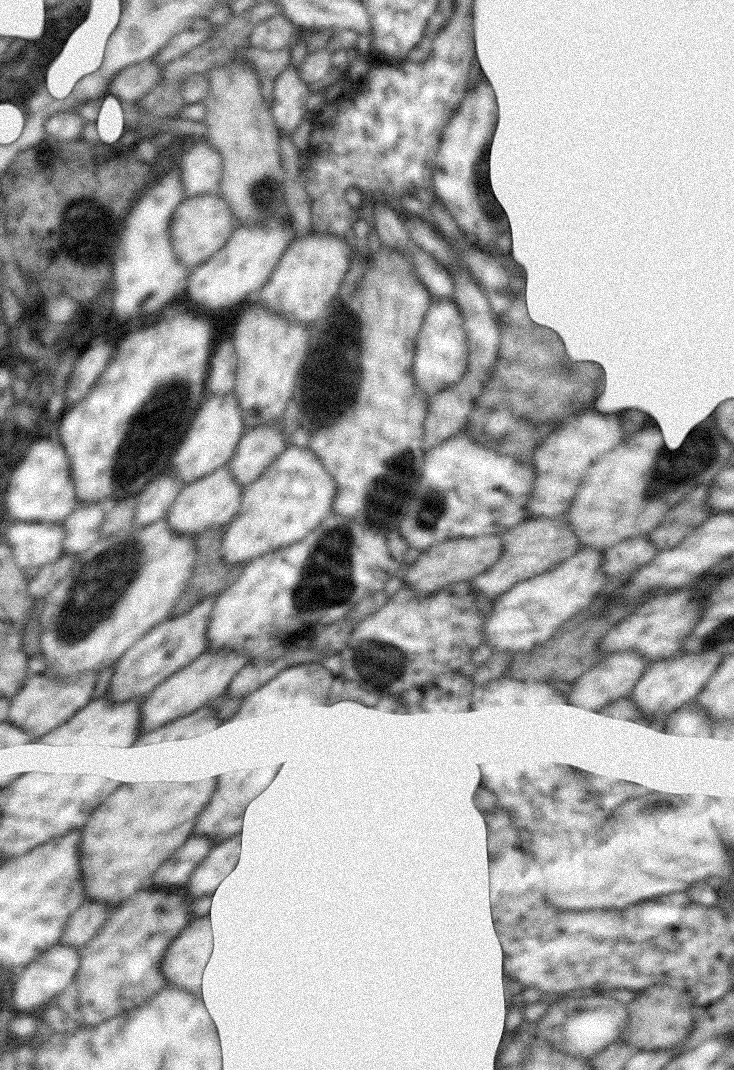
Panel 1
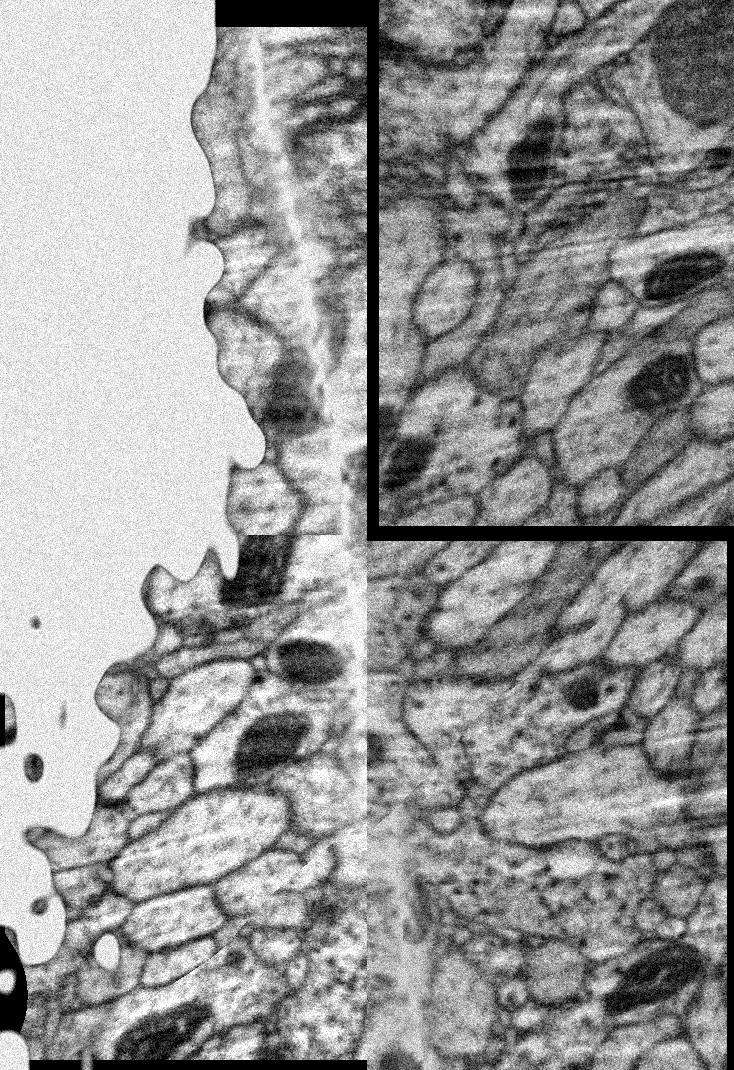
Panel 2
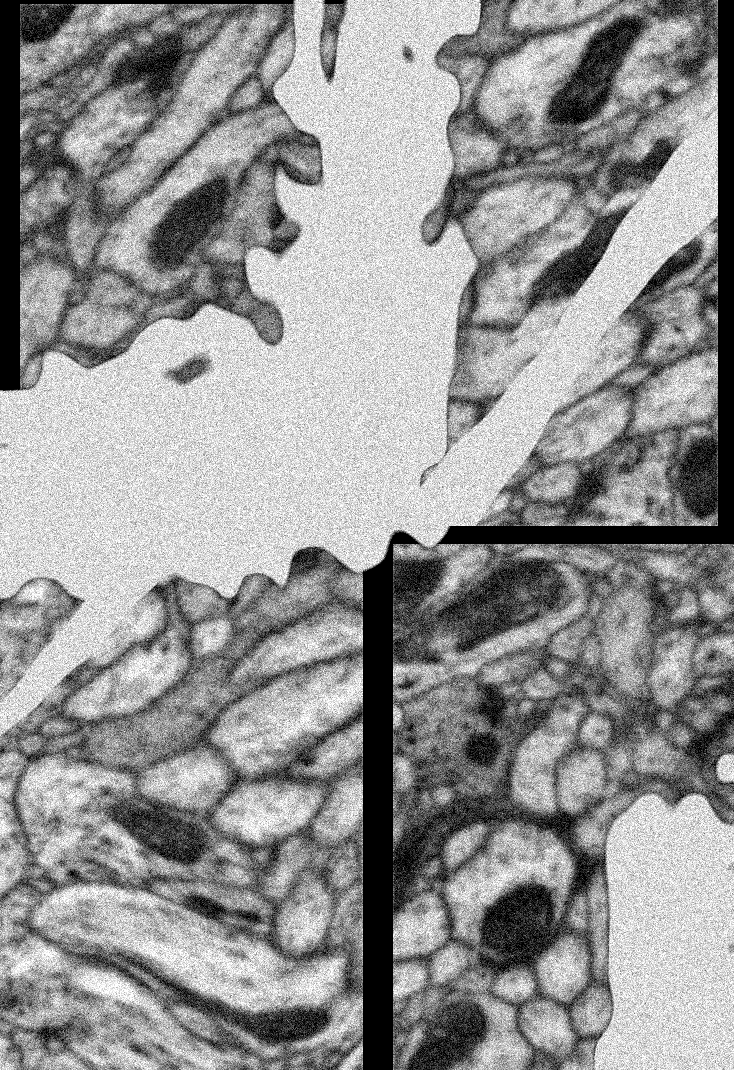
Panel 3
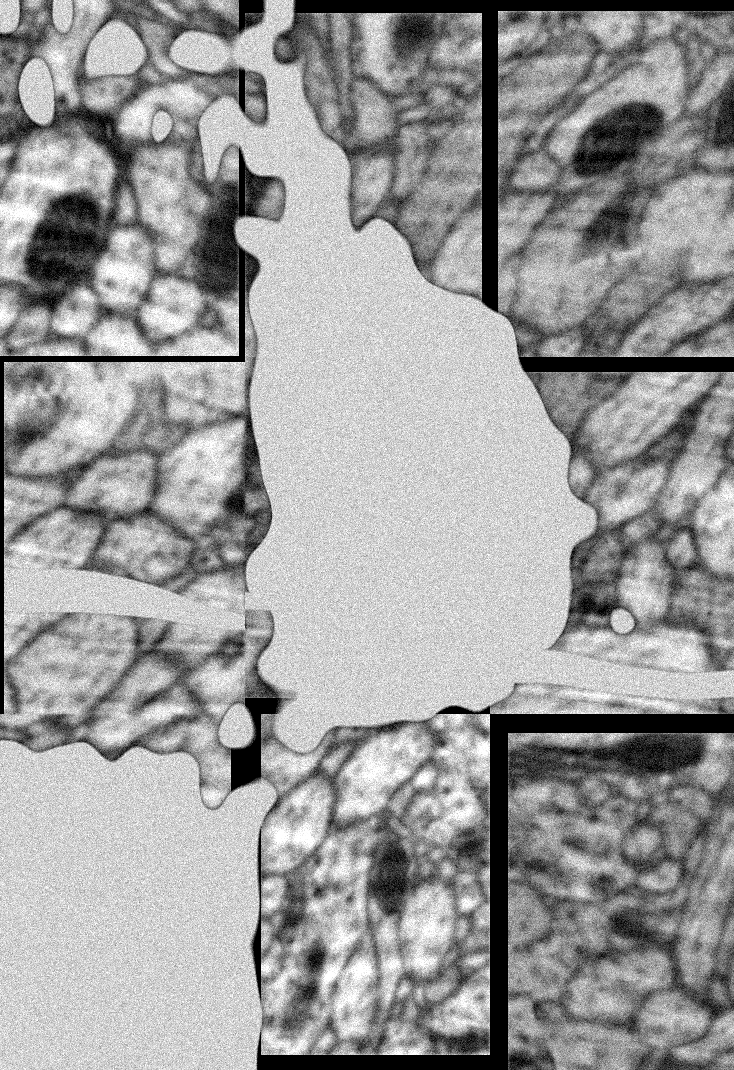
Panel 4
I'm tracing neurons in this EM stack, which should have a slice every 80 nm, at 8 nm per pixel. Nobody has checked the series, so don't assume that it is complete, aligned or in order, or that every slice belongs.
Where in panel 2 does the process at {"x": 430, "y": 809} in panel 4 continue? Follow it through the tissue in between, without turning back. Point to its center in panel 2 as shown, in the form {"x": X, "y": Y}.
{"x": 568, "y": 891}

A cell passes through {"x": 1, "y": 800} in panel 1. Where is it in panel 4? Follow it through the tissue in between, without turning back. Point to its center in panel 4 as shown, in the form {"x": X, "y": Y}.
{"x": 55, "y": 548}

